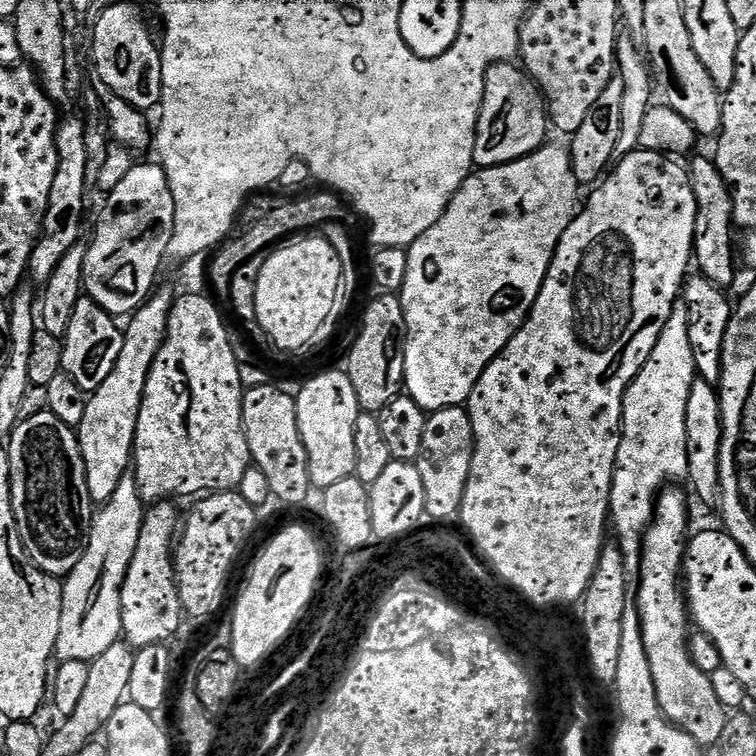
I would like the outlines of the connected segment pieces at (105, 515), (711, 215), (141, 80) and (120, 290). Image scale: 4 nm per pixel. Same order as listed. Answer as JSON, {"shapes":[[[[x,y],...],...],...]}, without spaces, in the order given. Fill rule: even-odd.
{"shapes":[[[[129,474],[118,482],[118,490],[93,515],[88,545],[74,570],[63,581],[62,626],[56,643],[57,661],[82,660],[91,662],[109,646],[122,638],[122,586],[134,546],[142,534],[146,505],[138,494],[135,475]]],[[[711,159],[696,160],[690,164],[690,175],[694,186],[694,198],[698,202],[698,218],[694,218],[695,267],[710,282],[729,286],[728,284],[736,280],[736,264],[738,268],[738,244],[737,241],[732,241],[732,191],[728,189],[728,184]]],[[[112,4],[96,20],[96,29],[92,32],[92,60],[96,63],[96,72],[100,75],[99,83],[110,89],[118,98],[130,102],[141,110],[155,109],[160,103],[162,86],[162,62],[160,48],[152,41],[152,32],[144,21],[144,16],[132,4]]],[[[136,162],[105,200],[96,233],[87,245],[83,291],[111,316],[128,318],[157,287],[156,275],[174,234],[174,194],[170,194],[170,182],[159,163]]]]}

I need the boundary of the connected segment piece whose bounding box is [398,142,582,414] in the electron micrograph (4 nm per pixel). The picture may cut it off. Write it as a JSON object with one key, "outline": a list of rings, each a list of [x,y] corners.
{"outline":[[[545,143],[544,147],[539,148],[537,152],[532,152],[526,158],[506,162],[502,166],[473,171],[472,175],[466,178],[466,182],[462,182],[458,194],[454,194],[450,206],[446,206],[442,218],[438,218],[438,222],[434,222],[434,226],[430,226],[430,230],[426,230],[426,234],[422,234],[422,238],[418,238],[407,248],[406,282],[398,294],[406,318],[404,387],[407,395],[411,396],[414,402],[418,402],[418,406],[422,406],[424,411],[429,414],[443,408],[461,407],[474,390],[478,378],[482,378],[486,366],[490,366],[490,362],[494,362],[497,354],[512,341],[514,334],[518,334],[518,330],[526,322],[526,318],[542,290],[542,282],[550,270],[550,262],[554,258],[556,247],[566,226],[570,226],[570,222],[574,222],[577,212],[582,207],[582,196],[580,200],[582,186],[572,173],[572,158],[569,149],[567,147],[559,148],[558,145],[552,143]]]}

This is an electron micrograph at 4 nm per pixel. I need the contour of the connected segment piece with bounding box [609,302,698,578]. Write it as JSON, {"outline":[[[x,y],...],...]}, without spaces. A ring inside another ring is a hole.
{"outline":[[[678,302],[658,338],[656,351],[650,354],[634,382],[624,392],[621,440],[612,479],[609,521],[611,531],[616,531],[615,543],[620,549],[625,577],[640,575],[644,533],[652,525],[656,497],[661,488],[687,477],[686,400],[690,398],[690,386],[696,379],[686,306]],[[672,352],[681,352],[681,360],[676,360]]]}

